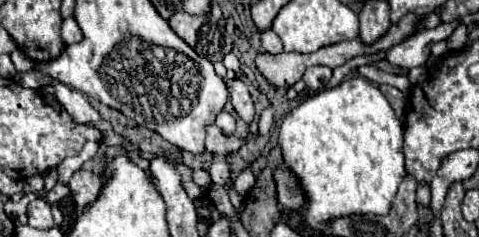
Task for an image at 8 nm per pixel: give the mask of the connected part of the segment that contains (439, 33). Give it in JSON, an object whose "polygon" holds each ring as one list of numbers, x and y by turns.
{"polygon":[[455,19,451,23,441,23,441,25,437,25,435,29,429,29,429,31,415,33,413,37,405,39,403,43,391,47,387,51,387,61,391,65,405,67,405,69,423,67,427,63,429,55,431,55,431,47,437,41,449,39,451,33,457,29,457,25,459,25,459,19]]}

